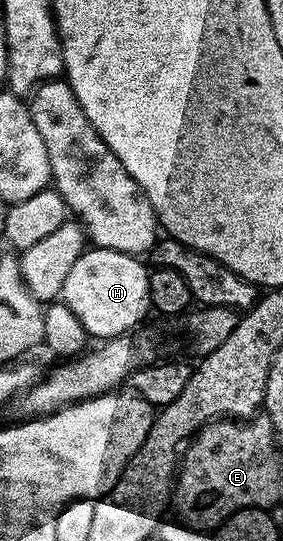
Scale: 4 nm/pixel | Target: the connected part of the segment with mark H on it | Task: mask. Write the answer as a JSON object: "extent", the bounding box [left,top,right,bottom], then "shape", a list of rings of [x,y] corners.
{"extent":[61,247,152,339],"shape":[[[91,247],[79,256],[77,263],[73,263],[69,276],[65,278],[61,301],[69,307],[69,311],[73,311],[73,315],[77,315],[77,319],[81,319],[81,327],[85,327],[88,338],[110,339],[130,334],[130,329],[141,324],[147,313],[152,312],[149,299],[149,269],[139,261],[142,260],[138,256],[129,253]]]}

